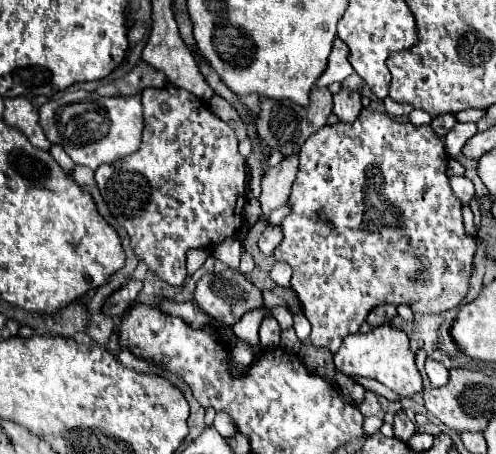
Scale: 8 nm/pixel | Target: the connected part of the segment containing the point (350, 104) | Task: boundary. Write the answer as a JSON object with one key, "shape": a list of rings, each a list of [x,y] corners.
{"shape":[[[341,89],[337,95],[333,95],[333,113],[337,115],[339,121],[345,121],[345,123],[355,121],[355,117],[359,115],[361,109],[363,107],[361,107],[359,93]]]}

